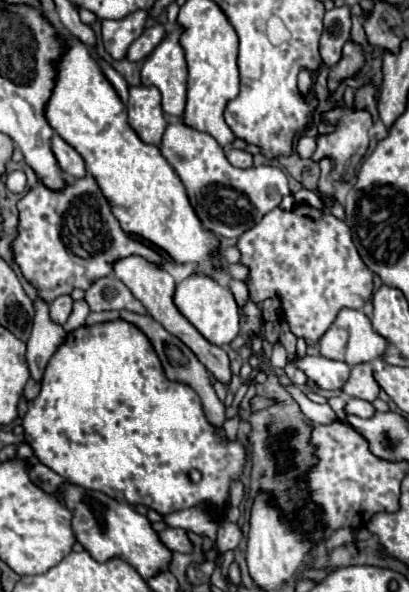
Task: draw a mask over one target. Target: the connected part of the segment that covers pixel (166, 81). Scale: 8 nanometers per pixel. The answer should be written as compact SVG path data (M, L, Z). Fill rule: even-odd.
M174 29L144 61L142 85L154 85L162 93L162 109L170 117L182 117L186 107L186 61L178 43L180 29Z

